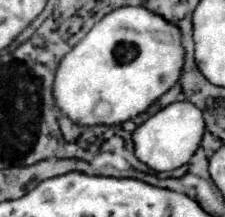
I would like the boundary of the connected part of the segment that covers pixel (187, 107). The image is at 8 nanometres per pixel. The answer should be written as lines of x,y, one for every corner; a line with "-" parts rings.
174,102
150,116
134,132
134,148
140,162
148,164
156,172
166,172
188,164
196,146
200,146
200,138
204,138
204,114
200,114
192,102

